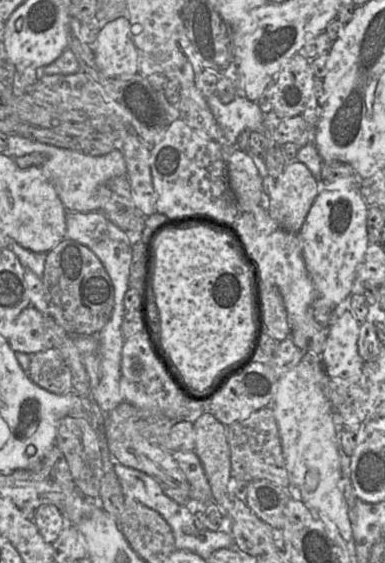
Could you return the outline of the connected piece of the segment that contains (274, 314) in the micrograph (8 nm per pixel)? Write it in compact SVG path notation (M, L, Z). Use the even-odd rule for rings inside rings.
M262 285L262 302L267 332L278 342L290 337L290 325L283 298L274 285Z

